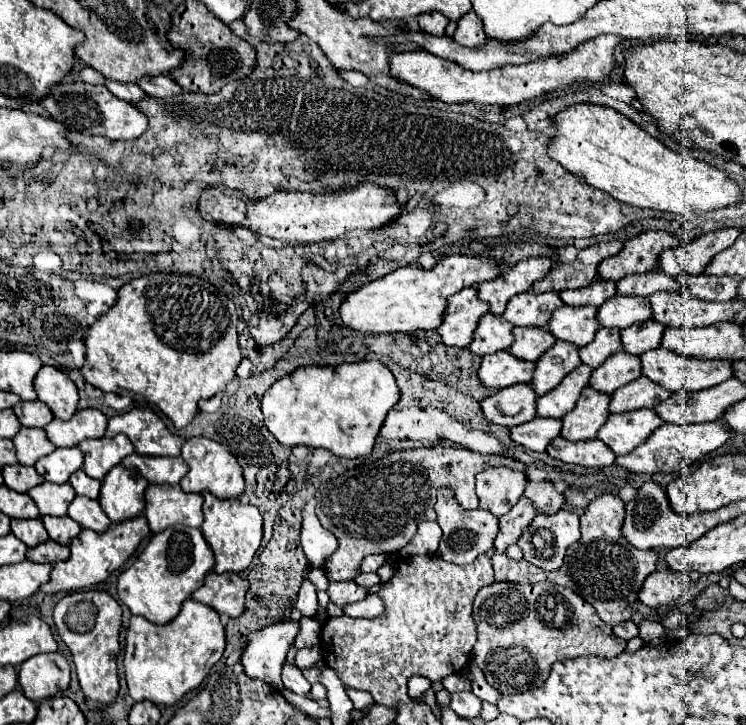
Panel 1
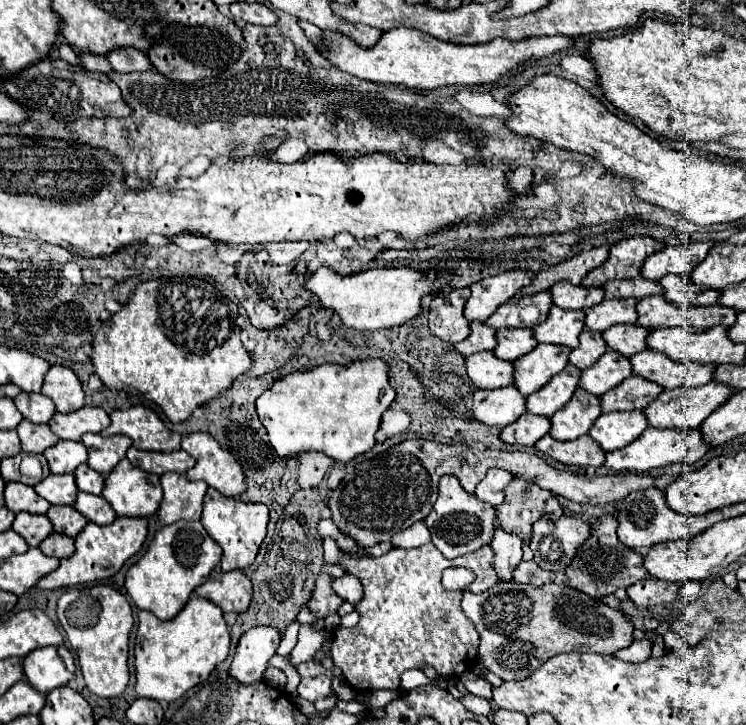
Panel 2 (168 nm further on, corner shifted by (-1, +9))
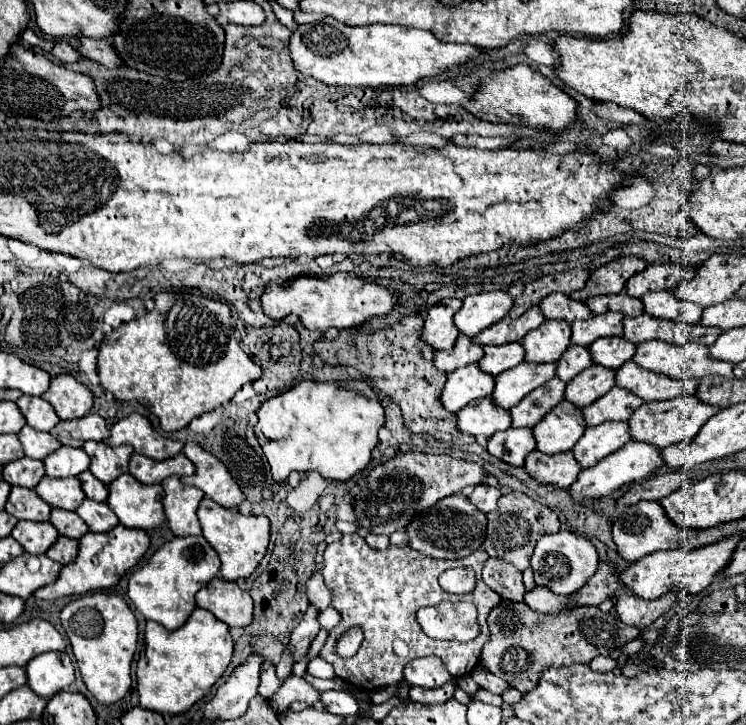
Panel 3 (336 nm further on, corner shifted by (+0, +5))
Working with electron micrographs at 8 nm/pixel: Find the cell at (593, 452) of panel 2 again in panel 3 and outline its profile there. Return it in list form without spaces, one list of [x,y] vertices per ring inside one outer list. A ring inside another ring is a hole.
[[[534,449],[532,453],[526,455],[524,467],[534,479],[538,479],[538,483],[552,487],[570,487],[582,471],[572,451],[546,455]]]

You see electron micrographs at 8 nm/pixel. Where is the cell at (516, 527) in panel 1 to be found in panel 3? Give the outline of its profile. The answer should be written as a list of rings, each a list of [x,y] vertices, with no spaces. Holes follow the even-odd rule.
[[[490,557],[484,563],[482,579],[500,597],[510,601],[522,601],[522,595],[526,591],[522,583],[522,571],[518,571],[512,563],[498,557]]]

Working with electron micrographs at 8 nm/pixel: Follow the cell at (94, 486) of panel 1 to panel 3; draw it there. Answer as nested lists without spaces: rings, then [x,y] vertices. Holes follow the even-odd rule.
[[[82,471],[80,475],[78,475],[78,479],[80,479],[80,483],[82,483],[82,489],[84,489],[84,493],[86,493],[86,497],[88,499],[94,499],[94,501],[106,501],[106,497],[108,497],[108,487],[102,483],[102,481],[98,481],[90,471]]]

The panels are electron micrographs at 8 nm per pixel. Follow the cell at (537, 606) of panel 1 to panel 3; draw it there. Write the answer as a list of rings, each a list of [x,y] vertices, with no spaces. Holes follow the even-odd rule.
[[[502,599],[488,613],[490,639],[482,647],[480,661],[496,677],[508,681],[520,693],[536,687],[540,671],[548,665],[566,667],[574,663],[590,663],[596,655],[610,651],[636,639],[640,629],[626,625],[616,613],[604,613],[598,607],[572,607],[558,615],[544,615],[530,609],[526,603]]]

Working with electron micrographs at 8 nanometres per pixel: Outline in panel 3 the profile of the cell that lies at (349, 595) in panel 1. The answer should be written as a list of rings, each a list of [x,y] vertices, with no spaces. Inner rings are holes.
[[[314,605],[308,607],[308,611],[304,613],[302,621],[298,623],[298,627],[294,629],[294,633],[290,635],[290,643],[288,643],[288,651],[292,651],[294,661],[298,661],[306,649],[310,647],[310,643],[314,641],[314,637],[320,631],[320,623],[318,623],[318,609]]]

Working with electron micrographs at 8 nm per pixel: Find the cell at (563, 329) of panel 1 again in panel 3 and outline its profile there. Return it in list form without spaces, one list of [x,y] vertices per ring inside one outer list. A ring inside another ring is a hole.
[[[548,319],[522,339],[522,347],[526,349],[524,359],[534,363],[558,361],[570,347],[570,339],[570,323],[562,319]]]

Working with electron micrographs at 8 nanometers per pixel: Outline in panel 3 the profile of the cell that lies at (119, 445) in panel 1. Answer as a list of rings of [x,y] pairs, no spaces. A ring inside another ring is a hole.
[[[86,441],[84,451],[88,453],[88,457],[92,461],[88,467],[90,473],[108,485],[118,475],[128,471],[128,459],[134,449],[130,445],[110,447],[102,441]]]

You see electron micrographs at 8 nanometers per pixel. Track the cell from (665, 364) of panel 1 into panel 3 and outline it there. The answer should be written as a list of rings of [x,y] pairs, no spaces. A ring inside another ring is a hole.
[[[626,361],[616,371],[616,385],[636,393],[644,401],[664,401],[664,399],[674,399],[680,395],[694,395],[698,381],[670,379],[662,373],[654,373],[632,361]]]

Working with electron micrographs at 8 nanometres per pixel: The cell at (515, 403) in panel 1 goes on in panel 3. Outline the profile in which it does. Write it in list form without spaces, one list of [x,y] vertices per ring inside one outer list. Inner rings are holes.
[[[490,397],[478,399],[458,411],[458,429],[472,437],[488,439],[498,431],[506,431],[512,427],[512,417],[508,409],[496,407]]]

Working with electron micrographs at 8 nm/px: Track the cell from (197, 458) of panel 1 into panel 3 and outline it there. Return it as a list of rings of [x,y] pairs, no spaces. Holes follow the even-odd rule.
[[[186,443],[184,453],[196,467],[192,477],[180,479],[184,485],[202,489],[206,497],[228,509],[236,509],[246,499],[238,483],[232,479],[230,471],[226,469],[226,465],[214,453],[206,451],[198,443]]]

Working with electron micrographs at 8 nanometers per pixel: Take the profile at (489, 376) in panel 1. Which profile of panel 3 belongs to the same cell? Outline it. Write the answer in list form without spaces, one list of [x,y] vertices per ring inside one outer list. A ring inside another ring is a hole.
[[[470,363],[448,375],[446,387],[442,391],[442,403],[446,409],[456,413],[474,399],[490,397],[494,385],[496,381],[490,373],[482,371],[478,363]]]

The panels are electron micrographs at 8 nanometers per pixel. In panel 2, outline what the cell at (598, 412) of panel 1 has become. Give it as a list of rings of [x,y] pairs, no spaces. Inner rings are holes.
[[[577,389],[571,401],[549,417],[551,421],[549,435],[557,441],[573,441],[581,435],[587,435],[591,423],[599,415],[601,415],[599,397],[589,395],[585,389]]]

